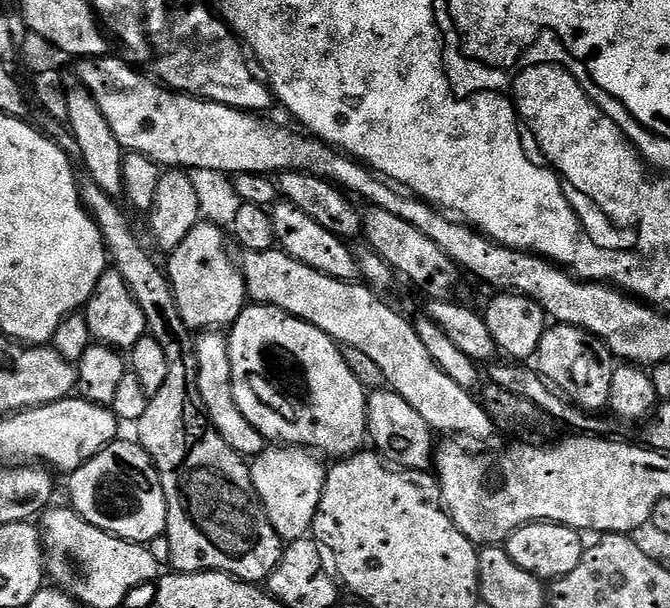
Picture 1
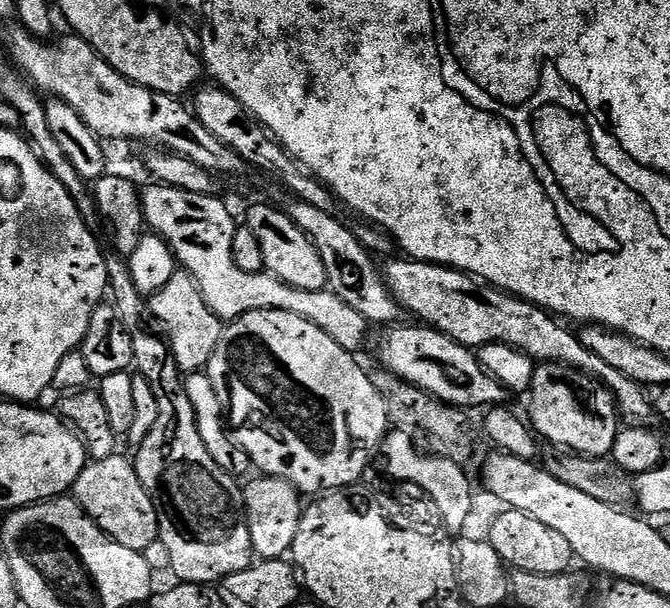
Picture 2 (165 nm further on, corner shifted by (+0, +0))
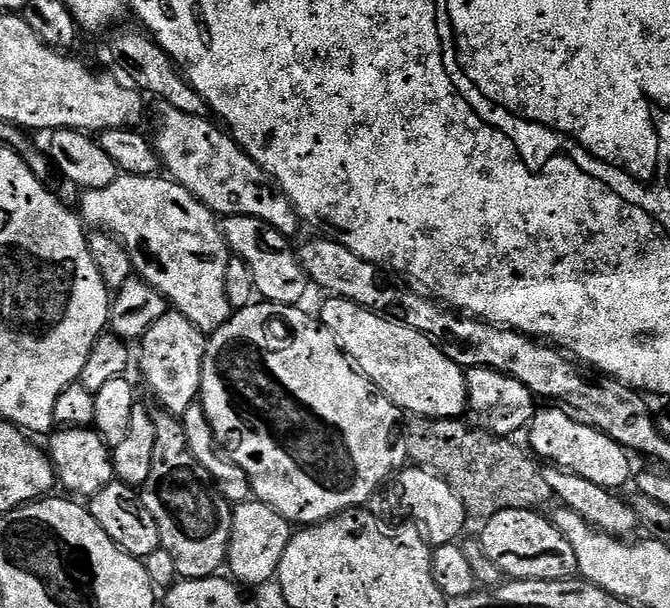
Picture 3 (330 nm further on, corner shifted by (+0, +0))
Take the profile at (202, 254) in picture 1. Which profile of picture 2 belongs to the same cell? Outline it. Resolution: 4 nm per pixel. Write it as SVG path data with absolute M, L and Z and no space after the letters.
M178 270L170 282L158 290L150 298L154 318L158 318L168 329L168 337L172 340L172 353L181 373L196 374L212 360L220 339L225 339L226 328L220 317L206 302L206 298L191 273Z

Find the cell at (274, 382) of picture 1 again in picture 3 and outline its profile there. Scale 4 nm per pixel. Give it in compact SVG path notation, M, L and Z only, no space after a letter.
M254 302L249 308L233 311L228 321L208 336L208 345L204 355L204 373L200 383L199 403L204 405L204 413L212 427L216 443L223 455L233 464L237 464L248 475L248 484L252 488L252 496L264 504L270 505L282 518L286 518L293 526L320 524L349 508L367 505L368 499L393 476L409 463L408 433L406 416L390 398L386 398L352 365L352 361L341 351L334 334L326 330L315 315L303 312L303 307L290 304L269 304Z

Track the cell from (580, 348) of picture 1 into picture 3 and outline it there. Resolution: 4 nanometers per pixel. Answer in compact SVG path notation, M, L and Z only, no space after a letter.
M544 406L541 412L539 409L526 429L527 436L532 443L531 451L541 461L548 460L544 462L563 468L565 472L578 478L586 478L586 482L594 482L594 486L620 490L628 479L628 483L633 479L634 471L632 472L632 464L628 461L628 449L614 442L606 433L599 432L597 428L586 426L563 407Z

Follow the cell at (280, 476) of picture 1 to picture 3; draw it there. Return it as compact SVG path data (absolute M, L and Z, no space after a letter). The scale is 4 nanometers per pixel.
M249 498L235 505L232 510L232 540L228 543L226 568L239 583L245 586L264 584L275 577L282 554L290 542L293 525L268 504Z

